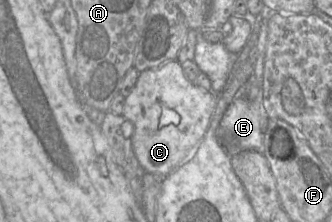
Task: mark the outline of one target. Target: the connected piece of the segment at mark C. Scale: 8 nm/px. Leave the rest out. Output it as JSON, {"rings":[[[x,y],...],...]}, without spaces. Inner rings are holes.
{"rings":[[[178,60],[166,61],[159,67],[139,73],[132,92],[126,97],[123,116],[134,125],[132,148],[146,173],[166,177],[182,165],[182,160],[190,150],[203,140],[218,95],[189,82]],[[163,108],[176,111],[180,116],[179,123],[159,127]]]}

